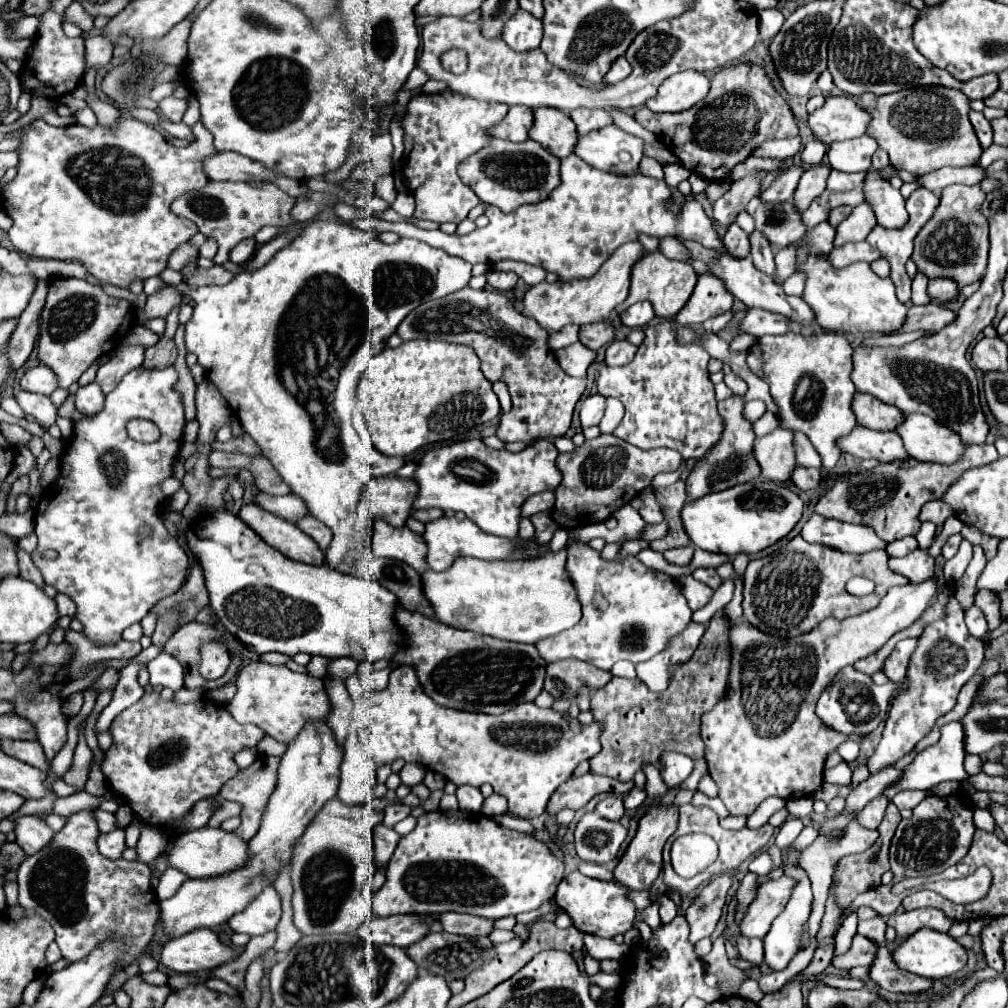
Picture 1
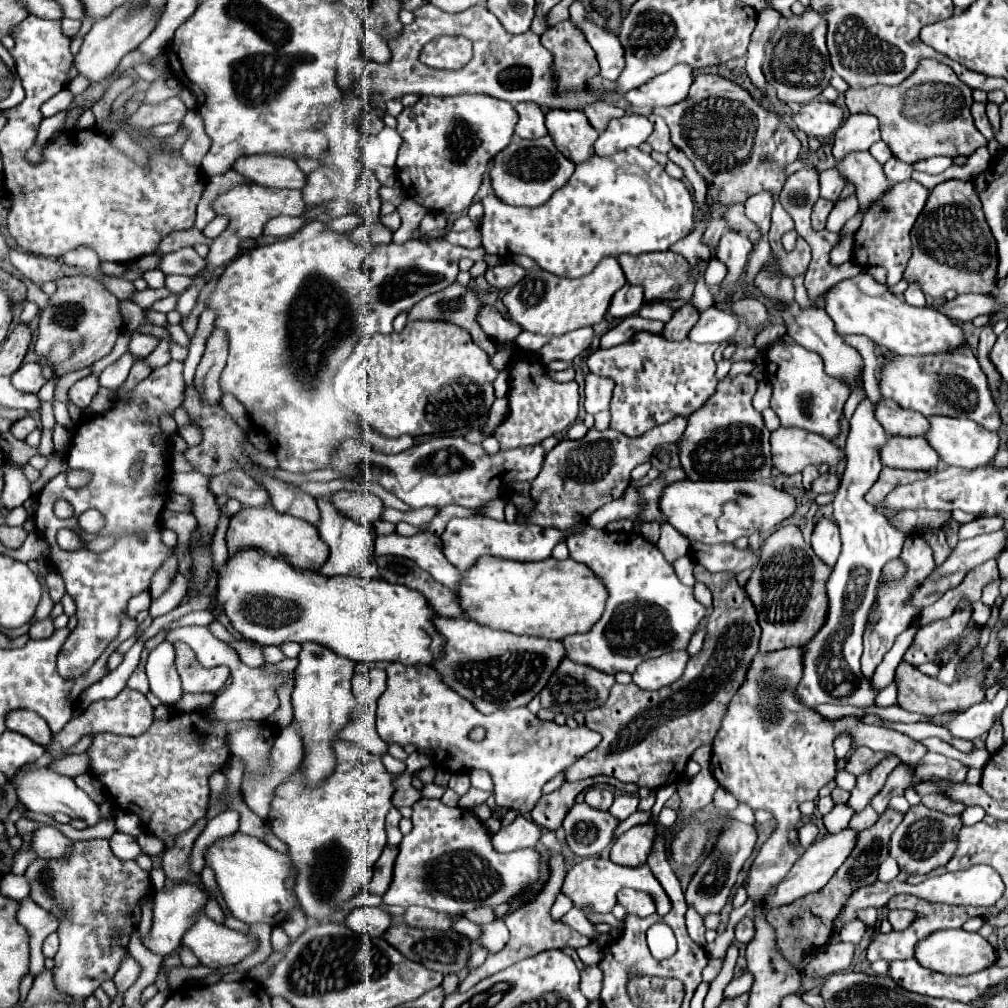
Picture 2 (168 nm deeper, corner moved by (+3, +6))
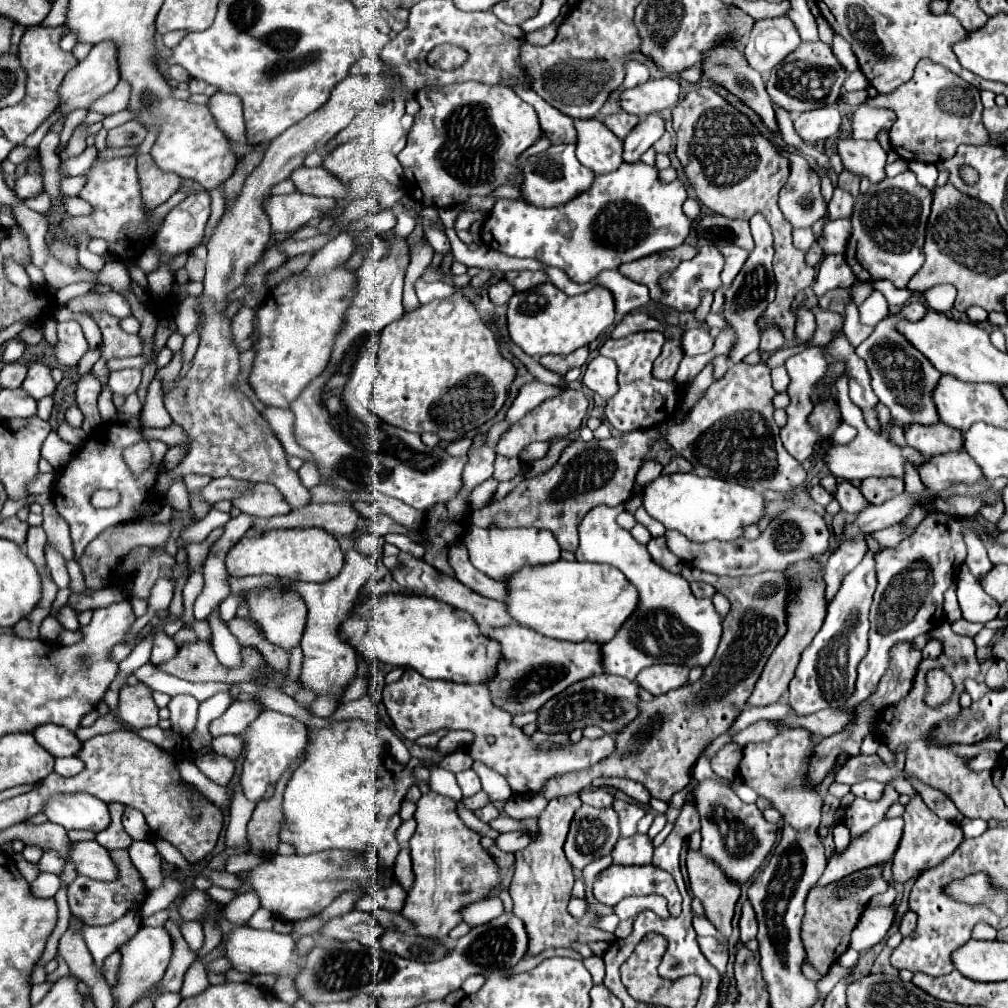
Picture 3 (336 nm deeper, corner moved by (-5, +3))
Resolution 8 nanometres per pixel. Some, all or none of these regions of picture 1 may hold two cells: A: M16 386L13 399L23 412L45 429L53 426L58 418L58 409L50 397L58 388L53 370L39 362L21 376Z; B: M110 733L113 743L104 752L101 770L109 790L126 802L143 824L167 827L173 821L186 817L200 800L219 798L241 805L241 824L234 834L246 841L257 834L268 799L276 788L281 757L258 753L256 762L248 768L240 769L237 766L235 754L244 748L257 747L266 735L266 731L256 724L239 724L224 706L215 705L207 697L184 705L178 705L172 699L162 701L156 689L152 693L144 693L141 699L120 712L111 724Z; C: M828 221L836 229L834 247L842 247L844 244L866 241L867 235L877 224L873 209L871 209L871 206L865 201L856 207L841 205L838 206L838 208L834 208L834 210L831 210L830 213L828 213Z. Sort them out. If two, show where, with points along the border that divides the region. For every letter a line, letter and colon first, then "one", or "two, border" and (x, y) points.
A: two, border (17, 388), (33, 392), (49, 396)
B: two, border (240, 769), (220, 788), (217, 794), (218, 797)
C: two, border (854, 207), (845, 217), (834, 227)

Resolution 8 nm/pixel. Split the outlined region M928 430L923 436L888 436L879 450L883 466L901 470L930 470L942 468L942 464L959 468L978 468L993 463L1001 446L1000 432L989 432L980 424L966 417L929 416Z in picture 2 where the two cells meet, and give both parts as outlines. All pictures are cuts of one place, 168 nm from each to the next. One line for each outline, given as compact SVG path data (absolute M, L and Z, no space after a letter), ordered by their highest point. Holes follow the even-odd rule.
M929 416L928 430L923 434L923 438L928 441L928 445L940 457L941 463L947 466L959 468L978 468L988 463L993 463L994 457L1001 446L1001 439L998 443L1000 432L989 432L980 424L969 420L966 417L946 417L946 416Z
M888 436L879 450L883 466L901 470L930 470L942 468L940 457L923 436Z

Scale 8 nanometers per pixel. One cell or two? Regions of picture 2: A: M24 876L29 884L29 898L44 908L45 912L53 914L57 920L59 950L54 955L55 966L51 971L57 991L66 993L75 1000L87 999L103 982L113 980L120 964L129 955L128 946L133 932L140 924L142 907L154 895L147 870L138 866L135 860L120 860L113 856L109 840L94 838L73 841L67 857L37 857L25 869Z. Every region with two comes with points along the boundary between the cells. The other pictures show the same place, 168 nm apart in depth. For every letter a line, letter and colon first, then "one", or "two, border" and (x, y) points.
A: one

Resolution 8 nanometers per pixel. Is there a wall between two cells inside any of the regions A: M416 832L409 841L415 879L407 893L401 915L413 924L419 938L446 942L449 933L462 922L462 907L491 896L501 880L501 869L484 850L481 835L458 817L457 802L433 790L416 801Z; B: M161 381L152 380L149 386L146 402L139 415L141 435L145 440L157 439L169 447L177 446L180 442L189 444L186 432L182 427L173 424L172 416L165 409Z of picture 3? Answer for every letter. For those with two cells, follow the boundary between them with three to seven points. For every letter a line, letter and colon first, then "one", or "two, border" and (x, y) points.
A: one
B: two, border (173, 424), (167, 427), (142, 426)

